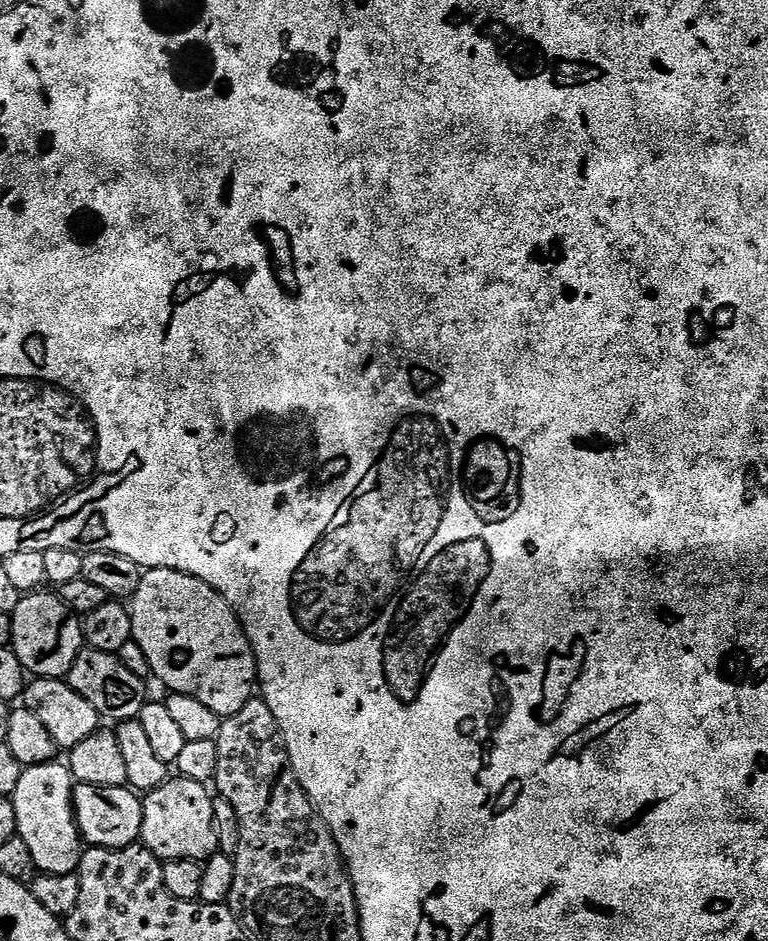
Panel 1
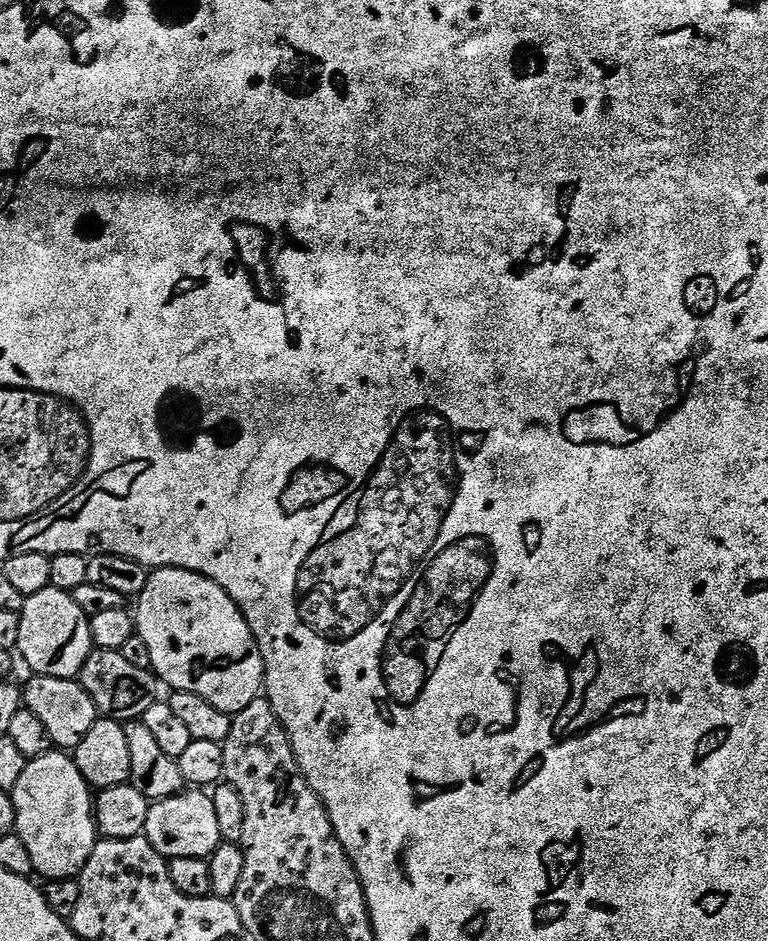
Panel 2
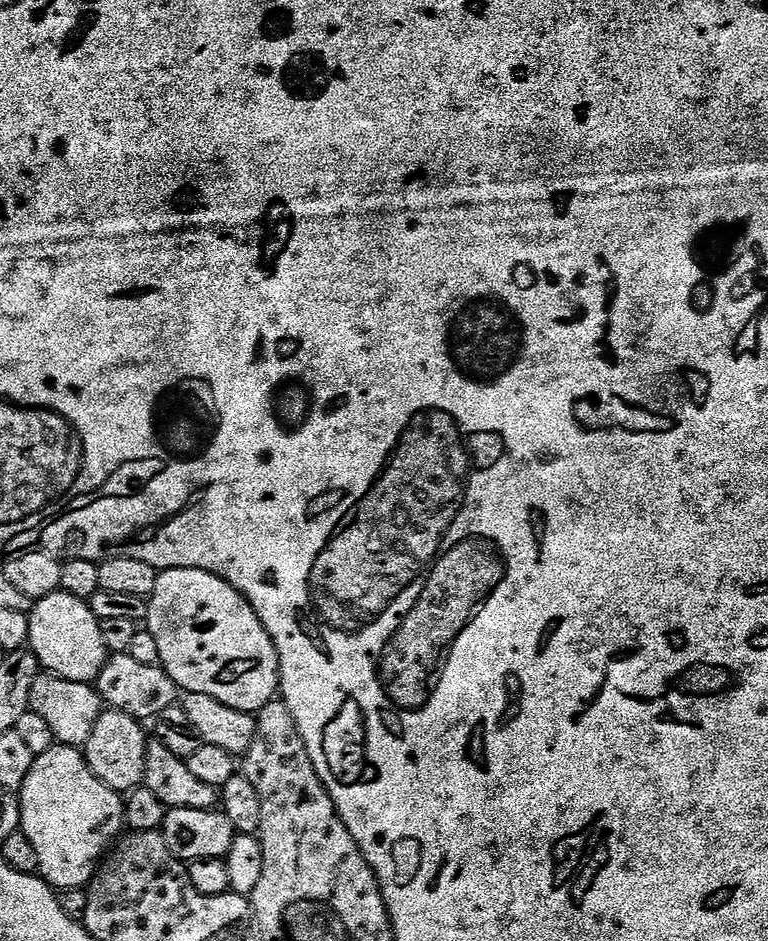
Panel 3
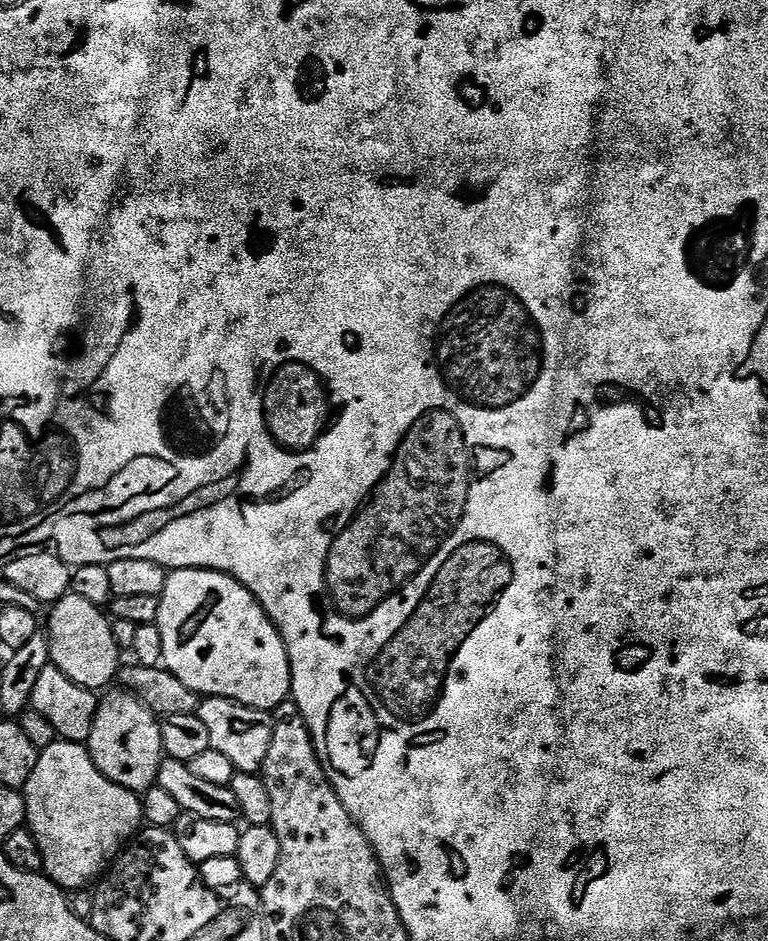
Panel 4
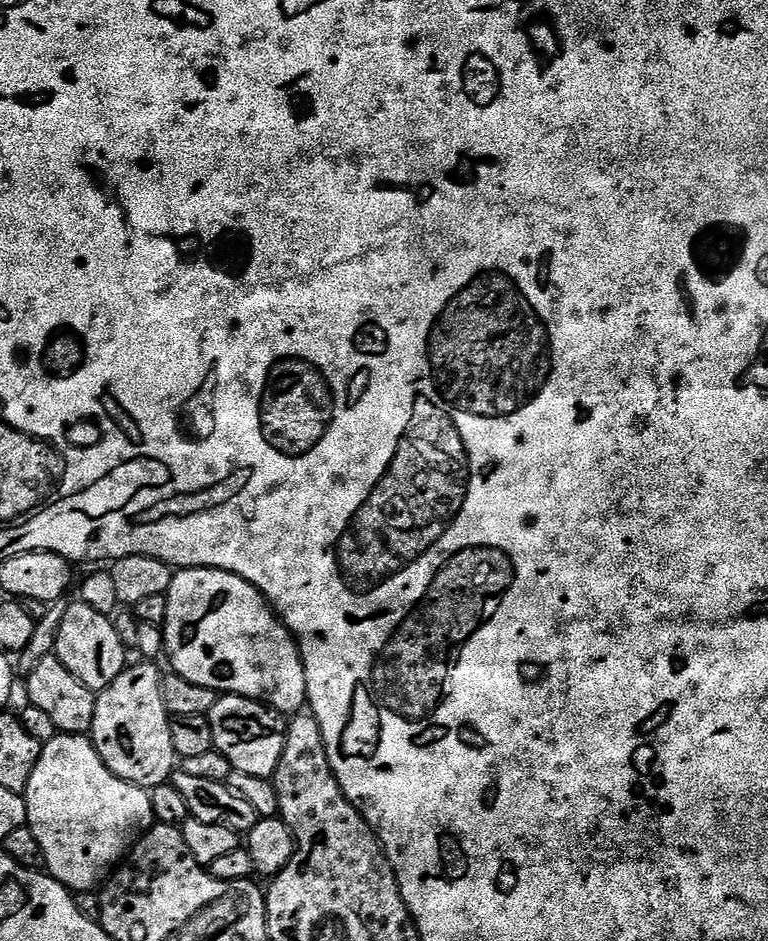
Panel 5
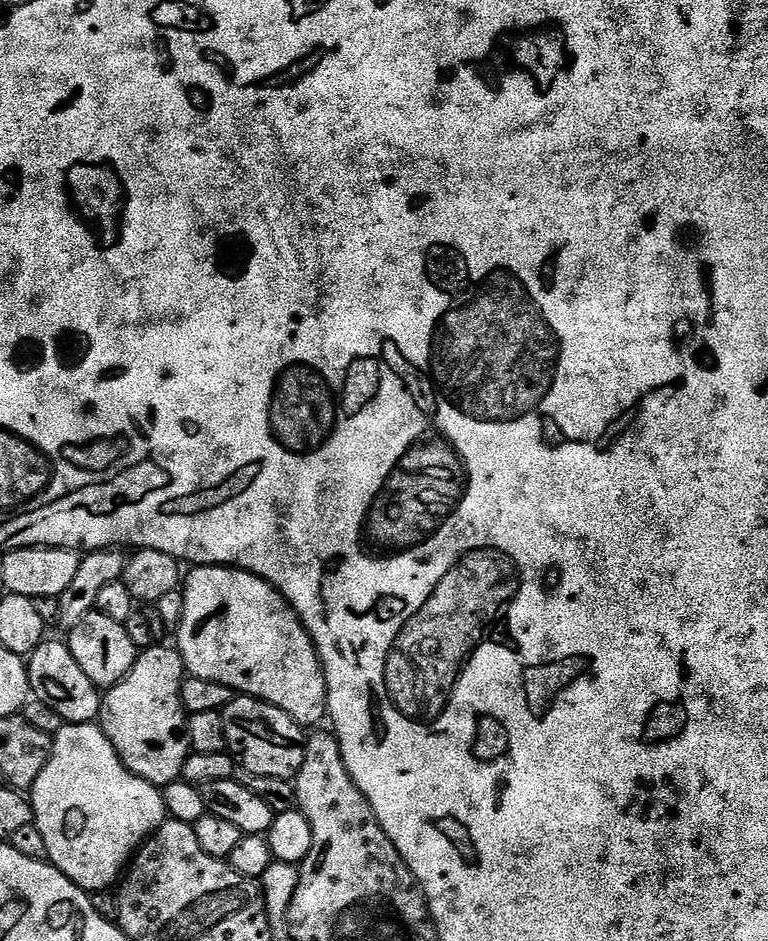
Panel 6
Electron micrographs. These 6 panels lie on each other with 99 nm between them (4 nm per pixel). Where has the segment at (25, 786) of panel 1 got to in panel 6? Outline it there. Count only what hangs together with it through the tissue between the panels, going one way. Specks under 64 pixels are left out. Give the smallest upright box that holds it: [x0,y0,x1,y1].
[30,722,166,894]

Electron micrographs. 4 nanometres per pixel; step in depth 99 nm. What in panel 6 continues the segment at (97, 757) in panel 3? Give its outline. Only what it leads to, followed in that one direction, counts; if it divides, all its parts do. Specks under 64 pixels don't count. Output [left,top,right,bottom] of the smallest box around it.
[98,646,190,786]

